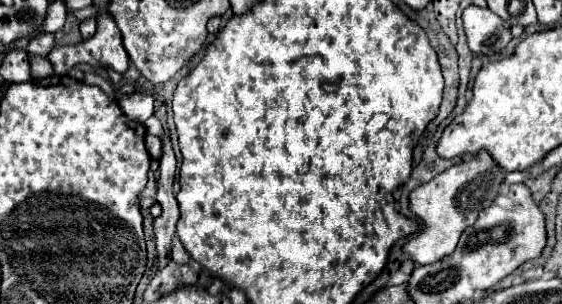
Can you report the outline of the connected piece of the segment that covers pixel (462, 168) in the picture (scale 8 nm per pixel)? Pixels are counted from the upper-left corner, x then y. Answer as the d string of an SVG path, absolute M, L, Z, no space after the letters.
M481 150L467 162L459 162L441 174L437 174L431 182L421 184L409 194L411 212L419 214L419 220L425 222L419 234L415 234L405 246L403 252L419 266L437 262L443 256L449 256L459 240L459 234L477 220L481 208L491 206L493 198L499 194L499 186L505 180L505 170L497 166L487 150Z

